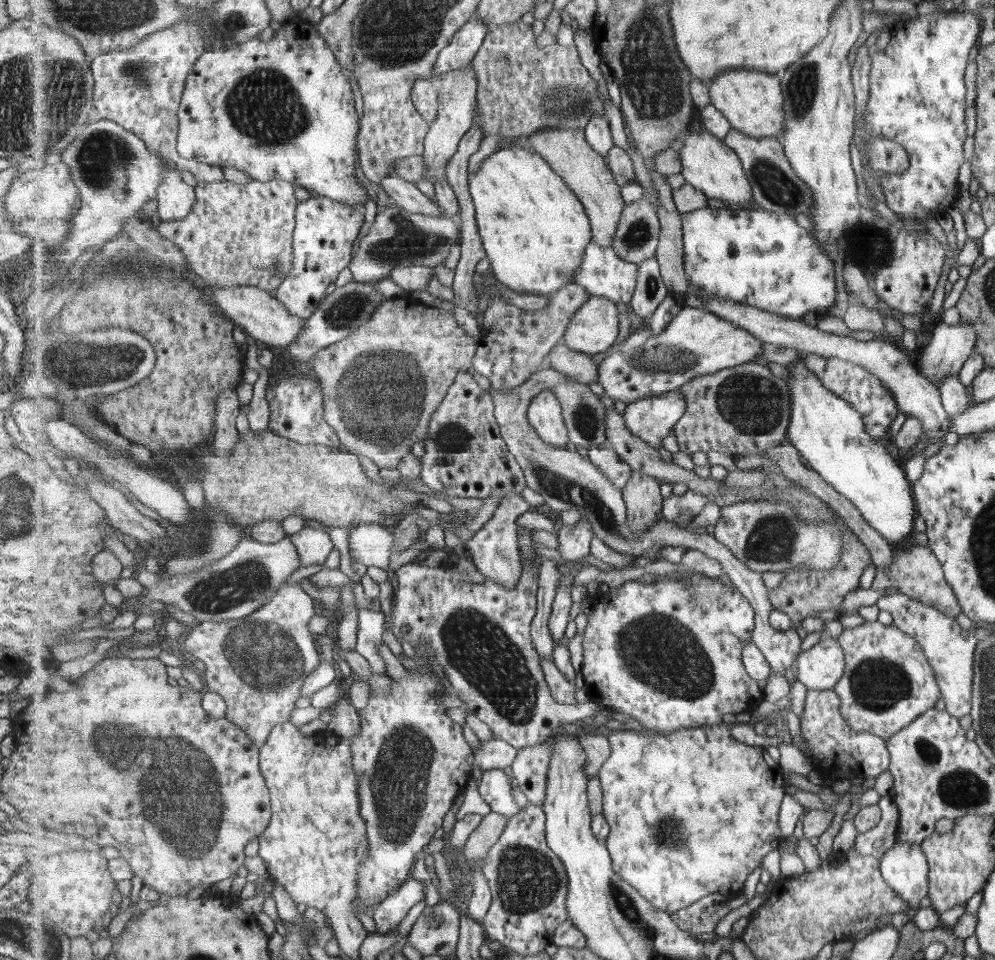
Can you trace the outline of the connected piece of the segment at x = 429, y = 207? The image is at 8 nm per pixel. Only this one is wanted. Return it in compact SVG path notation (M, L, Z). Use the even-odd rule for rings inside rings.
M391 175L389 178L385 178L377 188L386 192L391 204L401 207L407 212L430 217L445 217L442 216L443 211L436 201L436 197L429 199L413 182Z

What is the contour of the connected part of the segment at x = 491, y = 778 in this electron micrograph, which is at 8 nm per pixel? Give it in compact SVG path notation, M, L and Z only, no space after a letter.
M501 769L483 771L479 790L487 804L491 805L493 812L510 818L524 808L517 806L511 790L513 783L509 783L507 775Z

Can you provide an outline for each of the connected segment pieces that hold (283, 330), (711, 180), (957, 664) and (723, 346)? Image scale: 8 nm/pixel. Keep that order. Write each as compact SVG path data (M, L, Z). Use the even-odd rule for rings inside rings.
M251 285L220 287L210 286L213 304L217 305L227 318L243 328L243 332L250 340L256 341L265 347L287 348L304 329L307 320L301 320L297 315L291 314L284 303L273 293Z
M704 128L701 132L690 131L681 140L684 140L683 147L680 149L681 161L683 161L682 174L687 183L702 190L708 198L719 199L741 210L749 209L749 204L754 200L753 185L736 151L727 146L723 139L713 136Z
M903 594L892 596L883 595L875 602L878 611L884 611L893 618L893 626L897 630L911 635L915 644L921 648L925 660L934 670L937 686L940 688L940 699L945 704L945 711L954 718L970 714L970 690L972 687L973 651L977 645L977 638L972 631L962 630L954 618L941 615L935 608L925 606L917 600L911 600Z
M683 305L659 335L653 335L653 330L651 330L649 324L643 324L624 341L615 343L610 348L609 355L598 364L598 384L603 387L612 400L620 400L628 405L644 398L680 390L687 382L701 376L707 376L706 374L715 374L726 368L753 362L755 356L763 358L763 344L764 342L761 339L733 322L729 322L709 311Z

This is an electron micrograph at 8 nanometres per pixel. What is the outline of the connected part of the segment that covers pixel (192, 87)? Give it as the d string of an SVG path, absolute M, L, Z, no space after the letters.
M299 15L291 18L273 34L270 41L262 42L253 39L244 43L236 42L234 45L223 47L217 52L217 48L209 54L203 54L188 78L185 92L181 96L181 106L179 106L179 138L177 138L177 149L185 160L197 160L212 166L225 168L235 168L245 172L251 180L259 182L269 182L273 180L287 181L295 186L301 186L307 191L315 191L319 196L337 199L346 205L359 209L367 202L367 192L361 184L357 182L357 161L360 158L357 150L358 135L360 134L360 120L355 108L355 92L351 82L341 70L342 64L337 58L336 52L328 45L328 42L321 36L317 26L309 23L307 19Z

